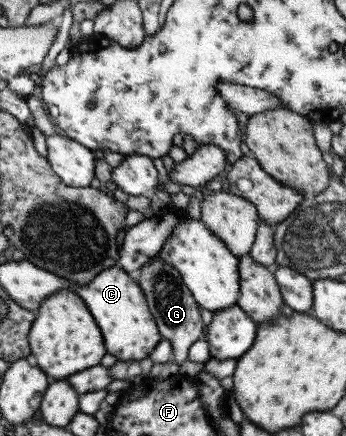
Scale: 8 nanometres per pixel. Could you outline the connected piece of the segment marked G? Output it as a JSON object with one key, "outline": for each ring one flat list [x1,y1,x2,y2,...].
{"outline":[[160,258,146,260,134,280,138,283,142,291,149,313,154,319,161,338,164,338,172,344,172,360,176,364,182,363,187,359,187,349,202,337,202,322,200,317,200,307,191,296,190,290,184,287,180,279,180,274,172,265,162,262]]}

